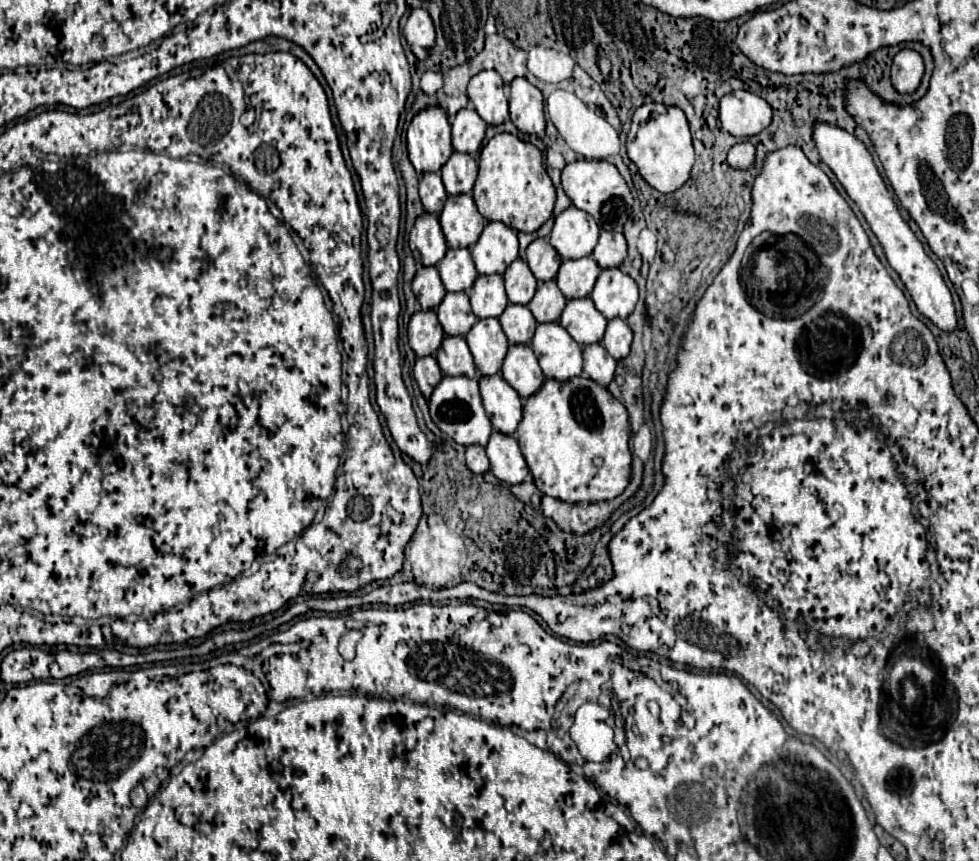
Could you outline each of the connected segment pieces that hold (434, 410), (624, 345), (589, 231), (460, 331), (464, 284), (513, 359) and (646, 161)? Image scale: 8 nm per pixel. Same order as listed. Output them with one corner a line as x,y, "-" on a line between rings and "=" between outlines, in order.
443,376
439,386
431,394
429,412
431,412
433,422
441,428
441,432
451,436
457,444
463,444
463,446
479,444
485,448
493,434
491,422
483,410
483,404
481,404
479,382
475,378
447,378
447,376
=
611,320
607,322
607,330
605,330
605,336
601,340
603,348
607,350
607,354
613,358
613,360
623,360
629,356
631,352
631,344
633,344
633,332
631,328
627,326
625,320
=
569,206
555,218
555,226
549,234
551,246
563,260
585,258
593,252
599,238
599,226
595,220
583,212
=
445,294
443,302
437,308
437,316
445,336
467,336
467,332
477,322
471,312
467,294
=
447,250
437,268
447,292
469,292
479,276
469,250
=
509,346
501,374
521,398
533,396
545,382
539,362
529,346
=
657,102
643,104
633,114
631,130
627,134
627,156
639,168
643,180
661,194
671,194
681,188
689,180
695,160
685,114
675,106
663,106

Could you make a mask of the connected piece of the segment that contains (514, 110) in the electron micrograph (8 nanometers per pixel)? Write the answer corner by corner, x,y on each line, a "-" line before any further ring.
515,78
511,82
509,112
511,112
511,122
517,126
519,132
543,138
545,134
543,96
533,84
527,82
527,78

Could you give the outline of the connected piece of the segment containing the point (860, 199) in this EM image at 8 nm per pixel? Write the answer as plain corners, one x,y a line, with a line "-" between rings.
819,124
813,130
813,138
815,138
817,150
819,150
823,162
833,170
837,180
843,184
847,196
857,204
857,208
865,216
867,224
871,226
873,234
877,236
879,244
883,246
889,266
899,274
899,278
905,284
905,288
909,290
917,310
923,316
927,316
939,330
953,332
957,328
957,316
955,316
951,292
949,292
939,268
925,254
923,244
917,240
917,236
911,232
909,224
899,214
897,204
891,198
891,194
887,192
887,186
871,158
869,150
853,134
847,134
845,130
839,130
837,126

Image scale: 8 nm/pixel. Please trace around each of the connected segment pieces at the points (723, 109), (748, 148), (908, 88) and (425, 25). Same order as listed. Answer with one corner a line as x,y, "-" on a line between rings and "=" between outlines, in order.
731,92
721,98
719,120
735,138
751,138
771,124
771,106
753,92
=
751,142
735,144
735,146
729,150
727,162
729,162
729,166
735,168
735,170
749,170
749,168
755,164
755,146
753,146
=
901,50
893,58
891,82
899,94
913,94
923,76
923,60
913,50
=
421,8
413,10
403,28
403,36
405,36
411,52
419,60
425,60
429,56
429,52
435,48
435,28
433,28
431,16

